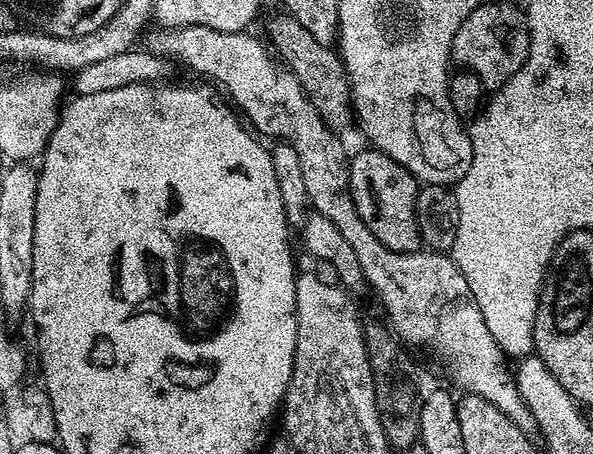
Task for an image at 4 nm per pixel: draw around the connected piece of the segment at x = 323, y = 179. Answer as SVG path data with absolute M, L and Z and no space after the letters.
M188 26L159 27L157 31L149 33L149 51L174 62L179 60L192 71L203 72L210 80L219 80L240 112L242 107L241 115L249 121L255 133L263 137L278 136L274 138L281 138L296 150L310 208L317 215L328 218L328 222L332 222L332 226L336 226L340 235L352 245L352 250L356 250L366 284L374 287L386 311L385 319L403 345L426 347L436 359L446 364L447 378L456 387L463 388L463 393L488 398L496 410L508 414L526 436L533 437L538 432L536 418L532 418L532 410L528 410L524 398L520 398L514 372L506 366L508 357L484 323L484 314L480 314L480 306L476 306L464 274L460 274L445 251L393 252L376 238L376 234L372 234L372 230L368 230L368 226L364 226L364 218L360 218L352 202L350 162L348 151L342 145L343 137L333 132L324 118L316 114L316 106L312 106L302 83L289 67L279 63L268 50L266 53L261 42L249 36L250 32L246 30L224 33L206 26Z

